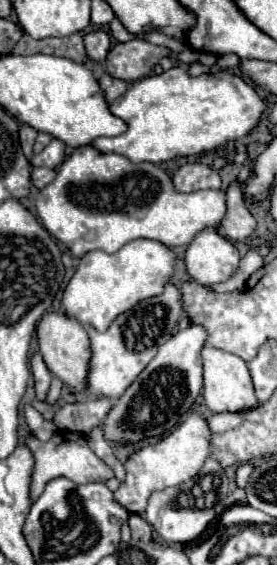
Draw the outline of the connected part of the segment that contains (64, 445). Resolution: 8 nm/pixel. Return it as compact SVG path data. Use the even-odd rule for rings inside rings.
M56 431L54 437L48 443L42 443L34 437L26 437L26 445L30 447L30 451L34 453L36 459L36 467L32 473L32 485L30 485L30 497L32 501L36 501L46 483L56 479L56 477L68 477L74 483L106 483L108 479L114 477L114 469L110 465L106 465L86 443L86 439L80 433L70 433L70 431Z

